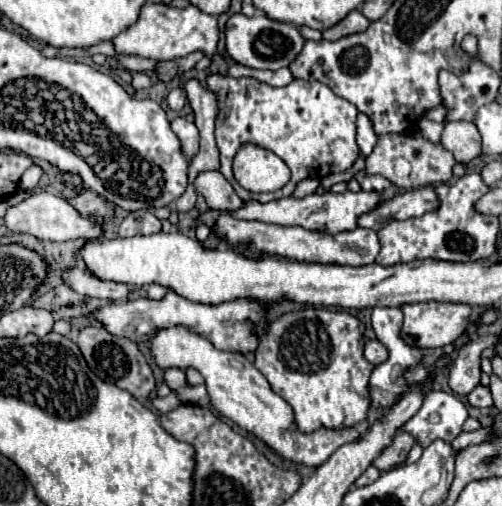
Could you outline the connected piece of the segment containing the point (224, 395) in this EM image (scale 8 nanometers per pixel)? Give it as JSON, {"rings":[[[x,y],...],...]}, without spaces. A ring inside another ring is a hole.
{"rings":[[[170,327],[170,329],[158,331],[150,339],[150,353],[160,369],[168,369],[168,367],[198,369],[202,377],[206,379],[208,395],[214,409],[226,419],[234,421],[240,429],[258,437],[276,455],[280,455],[286,461],[306,465],[306,467],[320,467],[340,445],[360,439],[360,433],[354,427],[344,427],[336,431],[322,427],[312,433],[298,431],[294,423],[292,407],[280,395],[272,391],[266,377],[244,355],[218,351],[210,345],[210,341],[206,341],[204,337],[198,337],[196,333],[190,333],[186,327]]]}

